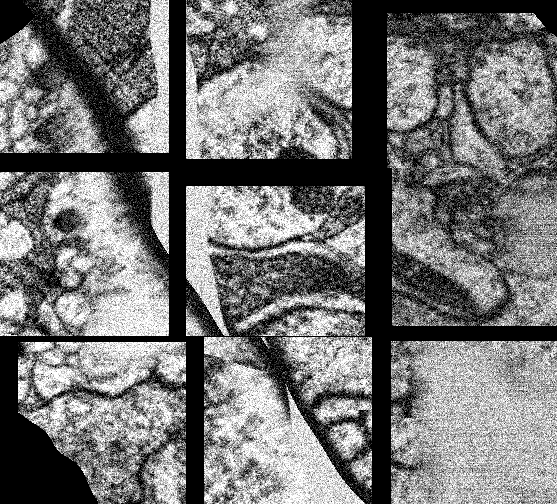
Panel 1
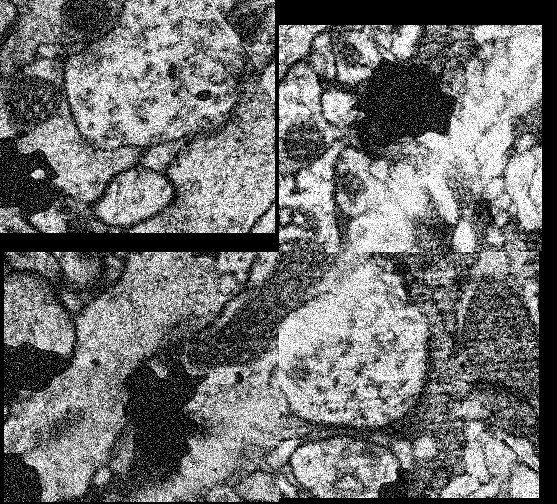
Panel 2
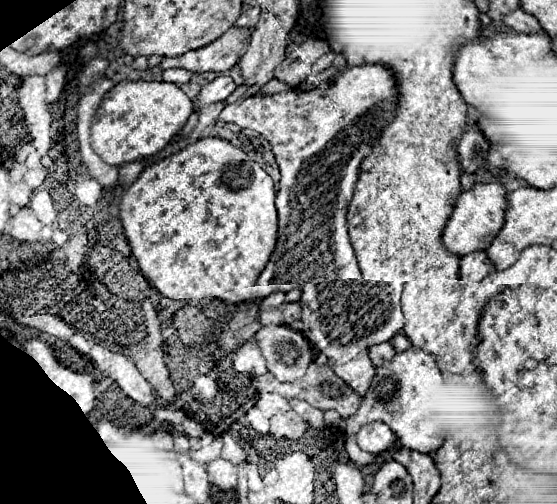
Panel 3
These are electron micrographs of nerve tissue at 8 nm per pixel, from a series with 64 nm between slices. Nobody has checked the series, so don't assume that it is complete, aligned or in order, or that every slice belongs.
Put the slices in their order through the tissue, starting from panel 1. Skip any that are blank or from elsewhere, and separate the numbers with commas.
1, 3, 2

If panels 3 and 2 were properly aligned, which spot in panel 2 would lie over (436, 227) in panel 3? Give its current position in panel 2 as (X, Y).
(164, 216)

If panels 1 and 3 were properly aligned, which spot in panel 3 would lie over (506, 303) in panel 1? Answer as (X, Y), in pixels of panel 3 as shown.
(402, 62)

